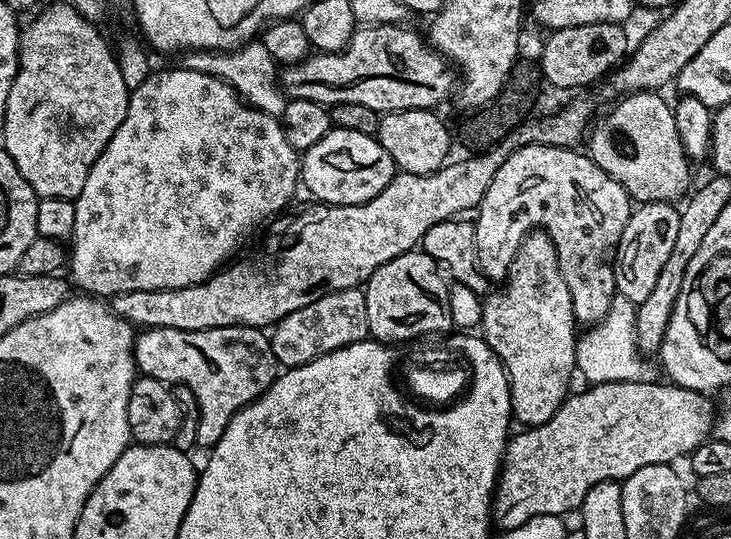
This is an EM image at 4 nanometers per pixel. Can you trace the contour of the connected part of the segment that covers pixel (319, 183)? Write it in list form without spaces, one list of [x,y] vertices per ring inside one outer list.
[[[333,127],[332,131],[322,138],[322,142],[314,142],[308,151],[303,153],[300,165],[300,175],[303,187],[308,187],[308,192],[321,204],[361,204],[370,198],[374,198],[391,182],[398,172],[396,163],[382,150],[382,146],[376,141],[375,135],[367,136],[357,130]]]

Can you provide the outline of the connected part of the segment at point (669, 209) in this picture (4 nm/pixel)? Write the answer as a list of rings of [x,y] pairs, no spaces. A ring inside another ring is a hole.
[[[650,202],[633,207],[632,217],[626,222],[626,230],[622,230],[620,245],[616,251],[616,290],[625,295],[635,305],[646,302],[650,290],[654,290],[654,282],[658,282],[658,274],[662,274],[662,262],[670,255],[670,249],[678,235],[680,208],[675,203]]]

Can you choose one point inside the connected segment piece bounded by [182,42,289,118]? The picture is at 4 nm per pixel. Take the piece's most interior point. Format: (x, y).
(249, 70)

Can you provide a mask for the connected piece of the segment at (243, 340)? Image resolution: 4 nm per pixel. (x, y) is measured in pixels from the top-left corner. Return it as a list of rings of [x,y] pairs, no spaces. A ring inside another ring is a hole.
[[[150,328],[136,337],[136,367],[145,376],[153,376],[169,386],[188,388],[198,406],[197,449],[210,450],[222,438],[222,430],[234,414],[259,398],[278,375],[271,339],[258,328],[215,328],[214,330],[170,330]]]

